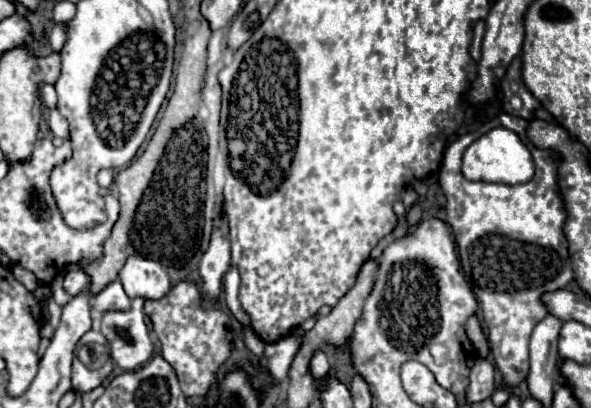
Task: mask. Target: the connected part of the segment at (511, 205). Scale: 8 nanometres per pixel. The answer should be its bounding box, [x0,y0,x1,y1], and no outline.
[439,113,573,387]

